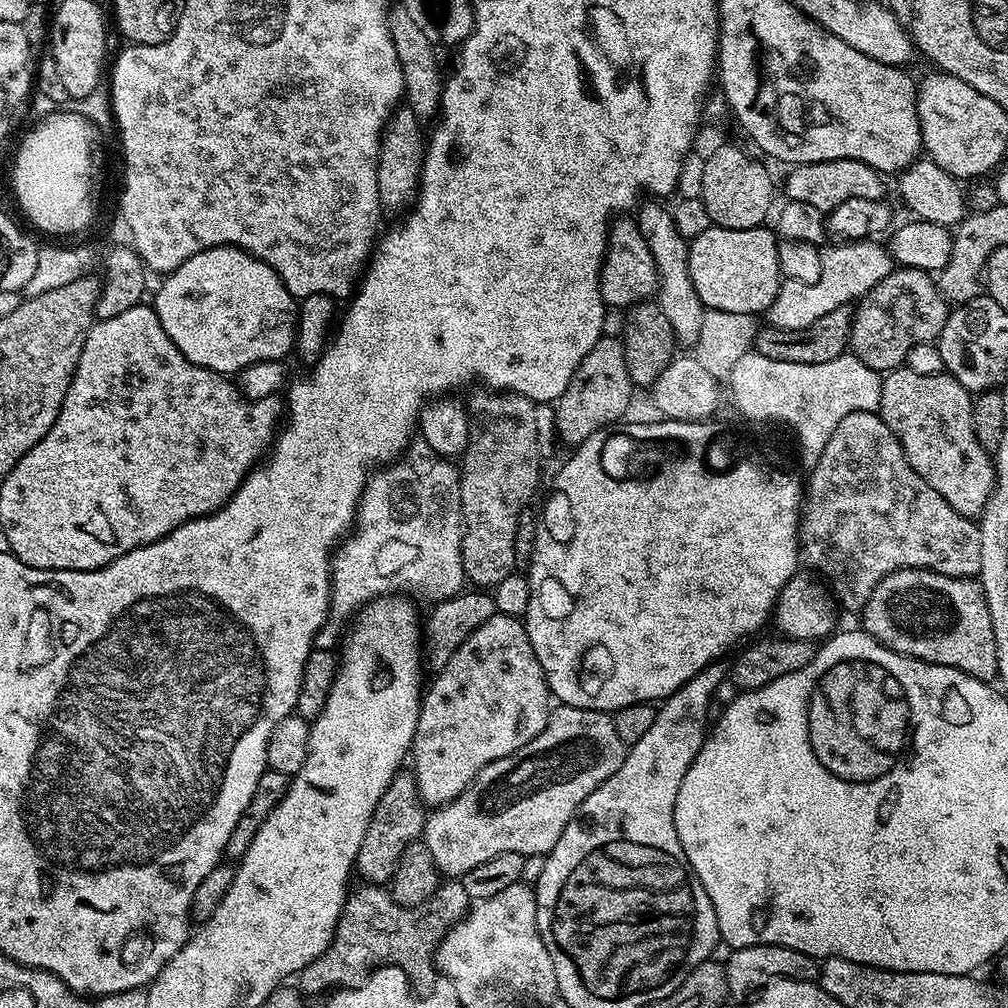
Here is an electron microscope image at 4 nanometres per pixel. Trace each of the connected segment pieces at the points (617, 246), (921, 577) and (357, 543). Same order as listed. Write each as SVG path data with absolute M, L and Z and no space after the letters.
M613 219L608 230L608 250L600 271L600 293L608 308L627 310L634 304L651 301L657 295L660 275L648 240L635 219Z
M903 568L890 573L878 582L878 586L874 586L870 598L864 603L863 616L863 631L898 654L925 660L927 664L950 666L985 682L996 676L998 658L994 646L994 626L990 624L990 610L979 579L947 576L925 568Z
M420 438L408 445L403 458L369 475L364 492L360 495L355 527L332 552L335 595L348 595L348 604L352 610L362 608L370 600L388 598L393 594L421 592L424 596L436 596L432 598L437 601L450 600L460 595L466 584L460 553L464 519L460 513L460 474L457 465L452 464L455 463L451 459L439 456L427 441Z

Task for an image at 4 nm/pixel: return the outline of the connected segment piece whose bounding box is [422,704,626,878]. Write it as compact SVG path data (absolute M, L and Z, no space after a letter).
M560 704L553 707L549 711L548 721L544 729L533 740L526 742L526 746L522 746L506 758L498 758L494 762L490 762L490 766L482 769L472 780L472 785L462 794L458 794L458 798L454 798L449 804L441 804L439 808L433 808L427 813L422 843L430 850L438 871L448 878L462 878L470 870L474 870L474 866L479 866L482 862L490 862L490 858L498 858L498 854L513 852L522 857L530 855L547 856L558 842L558 838L562 838L562 830L566 830L566 826L576 816L582 802L586 802L586 798L590 798L590 794L594 794L594 790L598 790L598 786L602 786L602 782L606 782L606 778L610 778L610 774L614 774L618 770L618 766L622 766L625 755L626 746L622 742L622 738L618 738L618 733L614 730L614 722L609 713L595 712L589 708L575 708L569 704Z

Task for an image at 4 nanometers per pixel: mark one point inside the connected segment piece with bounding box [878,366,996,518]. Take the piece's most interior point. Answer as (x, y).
(931, 415)

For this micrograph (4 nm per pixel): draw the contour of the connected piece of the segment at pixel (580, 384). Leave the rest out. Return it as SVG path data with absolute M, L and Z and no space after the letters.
M601 336L594 350L582 358L570 386L566 386L559 400L555 401L556 432L561 442L569 446L581 444L590 438L590 434L611 429L615 420L623 421L632 404L632 392L634 385L630 370L626 370L623 343L614 336Z

